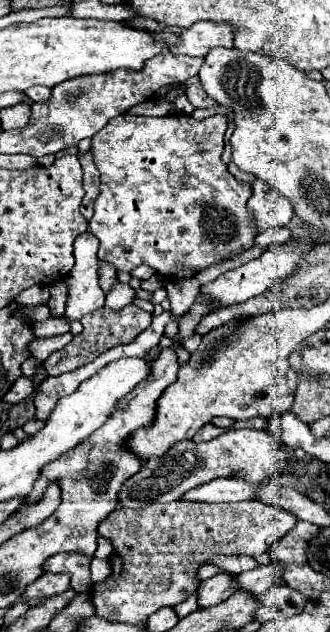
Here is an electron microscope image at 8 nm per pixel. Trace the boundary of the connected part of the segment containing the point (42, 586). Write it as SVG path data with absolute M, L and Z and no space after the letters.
M44 573L38 581L34 581L34 585L28 585L24 597L26 599L48 599L52 595L60 595L64 591L70 589L70 575L62 573Z

